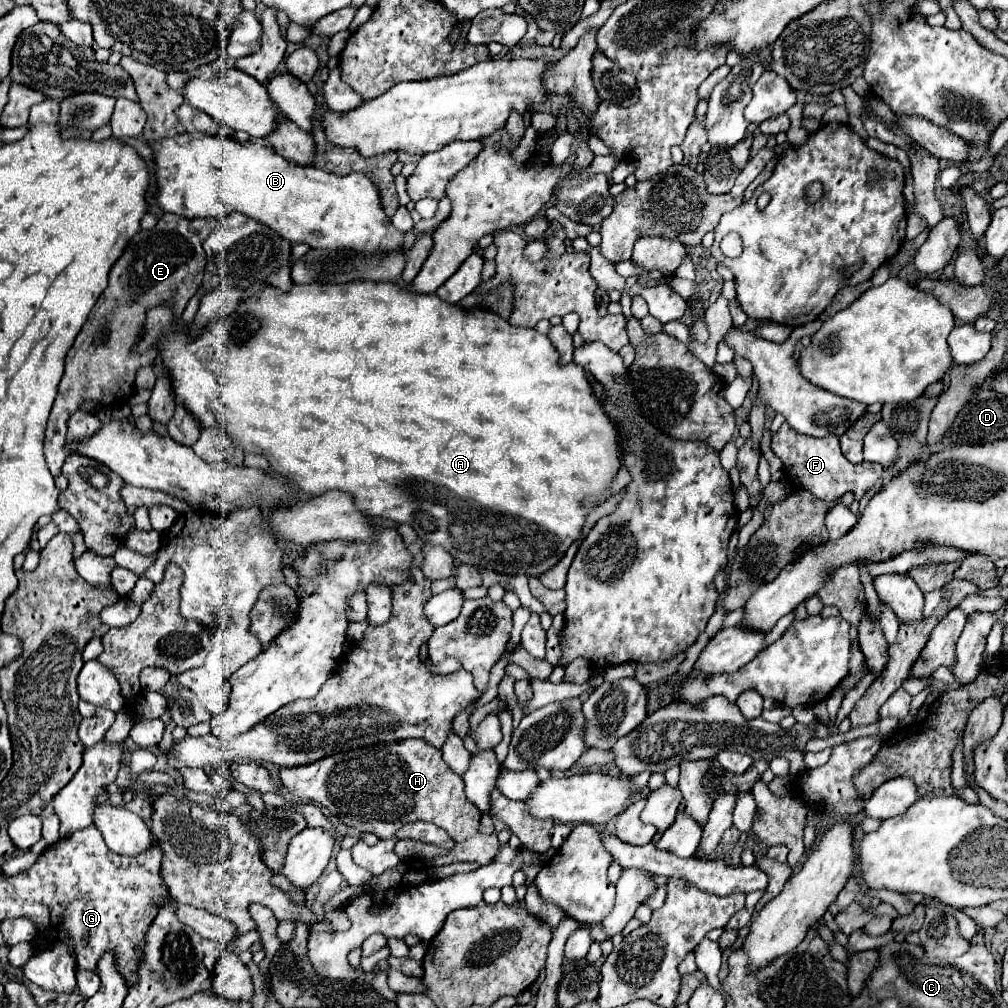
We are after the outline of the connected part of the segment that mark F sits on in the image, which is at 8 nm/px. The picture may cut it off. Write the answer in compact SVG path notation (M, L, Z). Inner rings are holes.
M788 423L780 427L778 433L772 435L772 451L780 461L784 463L784 471L794 481L796 485L808 489L812 495L826 499L826 501L836 501L842 497L846 491L852 491L856 499L860 499L878 479L882 473L882 465L876 463L862 463L862 465L852 465L840 451L840 443L836 435L826 435L826 437L810 437L796 433L790 429Z

